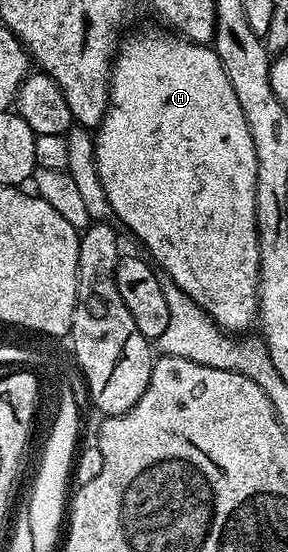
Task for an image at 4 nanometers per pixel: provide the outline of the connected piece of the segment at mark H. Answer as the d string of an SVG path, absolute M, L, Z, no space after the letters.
M168 30L159 31L140 32L137 36L130 37L125 44L123 41L119 45L118 55L112 60L110 103L100 127L94 132L98 178L106 190L106 198L112 207L113 217L117 221L120 219L124 223L123 227L143 242L144 251L154 261L156 268L166 270L166 274L170 274L170 278L179 288L221 328L236 330L232 328L248 328L251 324L253 327L258 320L256 287L260 281L258 230L256 229L258 158L254 138L250 138L246 114L242 114L242 106L238 106L234 86L230 86L230 78L226 78L226 70L222 70L222 62L218 58L215 47L195 44L193 40L185 40Z

